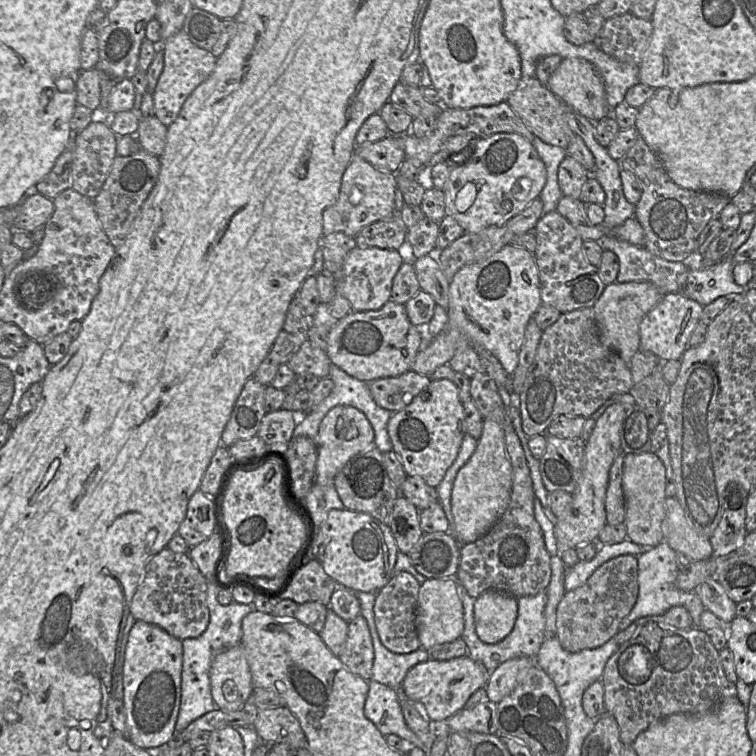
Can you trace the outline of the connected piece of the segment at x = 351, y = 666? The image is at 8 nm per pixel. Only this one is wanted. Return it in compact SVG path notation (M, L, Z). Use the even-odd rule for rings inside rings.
M361 614L348 622L347 639L338 657L350 672L371 680L374 648L367 621Z

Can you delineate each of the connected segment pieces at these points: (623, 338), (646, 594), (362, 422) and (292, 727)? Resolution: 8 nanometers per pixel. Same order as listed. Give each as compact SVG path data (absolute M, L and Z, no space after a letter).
M614 282L607 285L595 303L594 317L604 346L616 352L630 369L630 363L641 349L640 324L645 315L663 298L658 288L649 282Z
M666 541L652 547L646 552L637 556L638 562L638 597L627 616L625 616L619 630L626 629L635 620L650 616L662 614L671 607L685 607L691 615L692 625L700 628L701 614L705 607L695 591L684 591L679 589L675 580L680 569L680 556L670 547Z
M339 405L328 411L319 426L316 439L318 459L315 483L333 484L336 474L357 454L374 445L374 430L363 412L352 406Z
M286 706L258 710L253 728L265 744L286 743L294 749L307 747L299 720Z

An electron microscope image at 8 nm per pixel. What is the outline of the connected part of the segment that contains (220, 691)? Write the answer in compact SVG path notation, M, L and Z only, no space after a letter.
M241 645L219 653L210 669L212 698L224 712L240 711L247 705L254 687Z

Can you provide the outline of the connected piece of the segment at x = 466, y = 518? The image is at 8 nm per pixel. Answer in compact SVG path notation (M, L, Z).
M486 418L477 447L458 471L452 489L451 509L455 523L453 535L456 540L460 544L467 544L484 536L507 509L511 490L512 466L506 452L503 429L496 421Z

